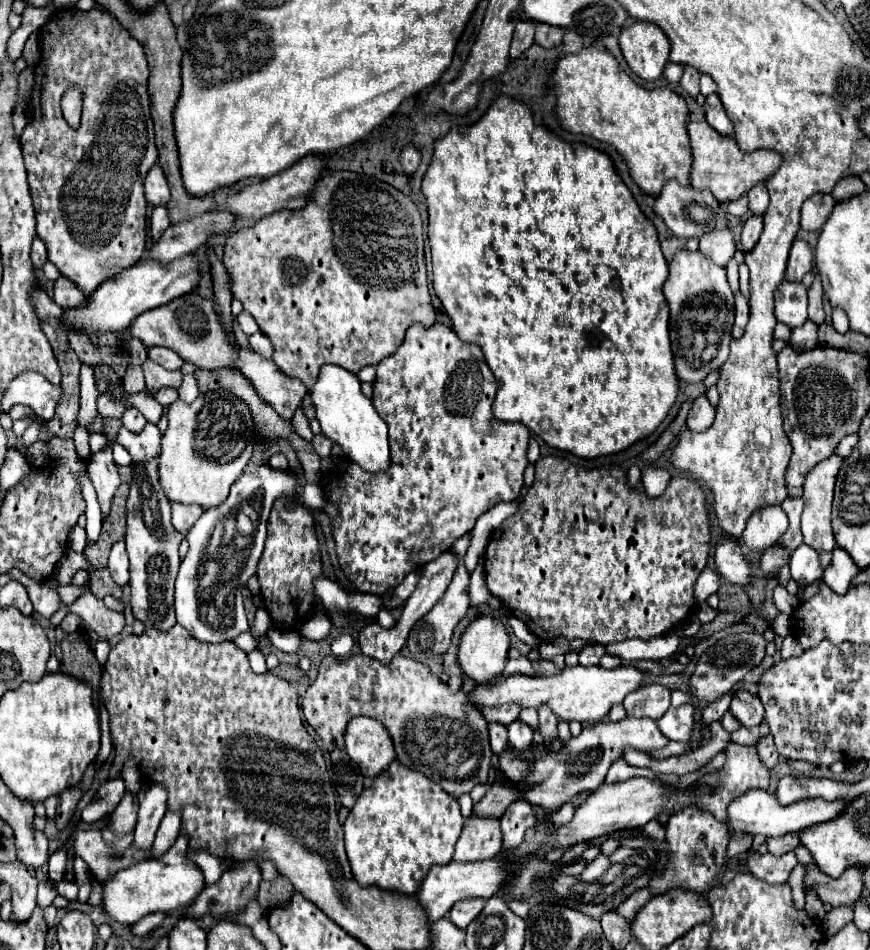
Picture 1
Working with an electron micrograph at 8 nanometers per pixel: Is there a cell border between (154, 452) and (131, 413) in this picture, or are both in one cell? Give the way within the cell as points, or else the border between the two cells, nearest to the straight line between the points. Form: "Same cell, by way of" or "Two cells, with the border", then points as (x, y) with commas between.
Two cells, with the border (123, 427), (127, 428), (130, 432), (140, 433), (141, 429), (144, 429), (147, 423)

